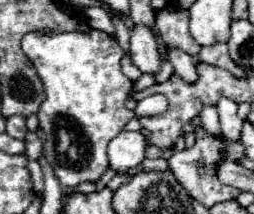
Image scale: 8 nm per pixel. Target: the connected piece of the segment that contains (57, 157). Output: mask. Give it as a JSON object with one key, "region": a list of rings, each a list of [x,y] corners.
{"region":[[[101,30],[53,36],[33,32],[23,38],[21,46],[37,68],[47,92],[47,100],[37,112],[45,138],[43,154],[47,162],[53,166],[61,186],[97,182],[109,170],[109,142],[135,116],[135,112],[125,106],[133,82],[121,72],[121,46]]]}

